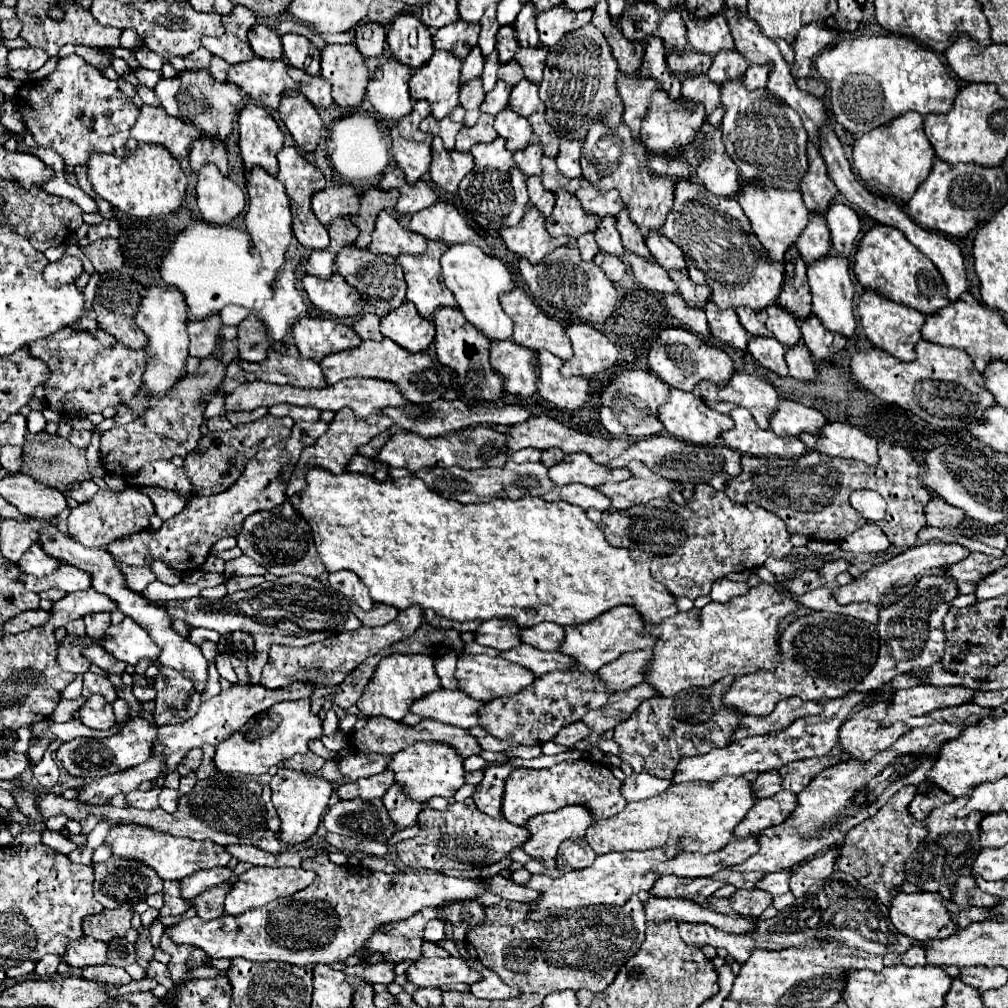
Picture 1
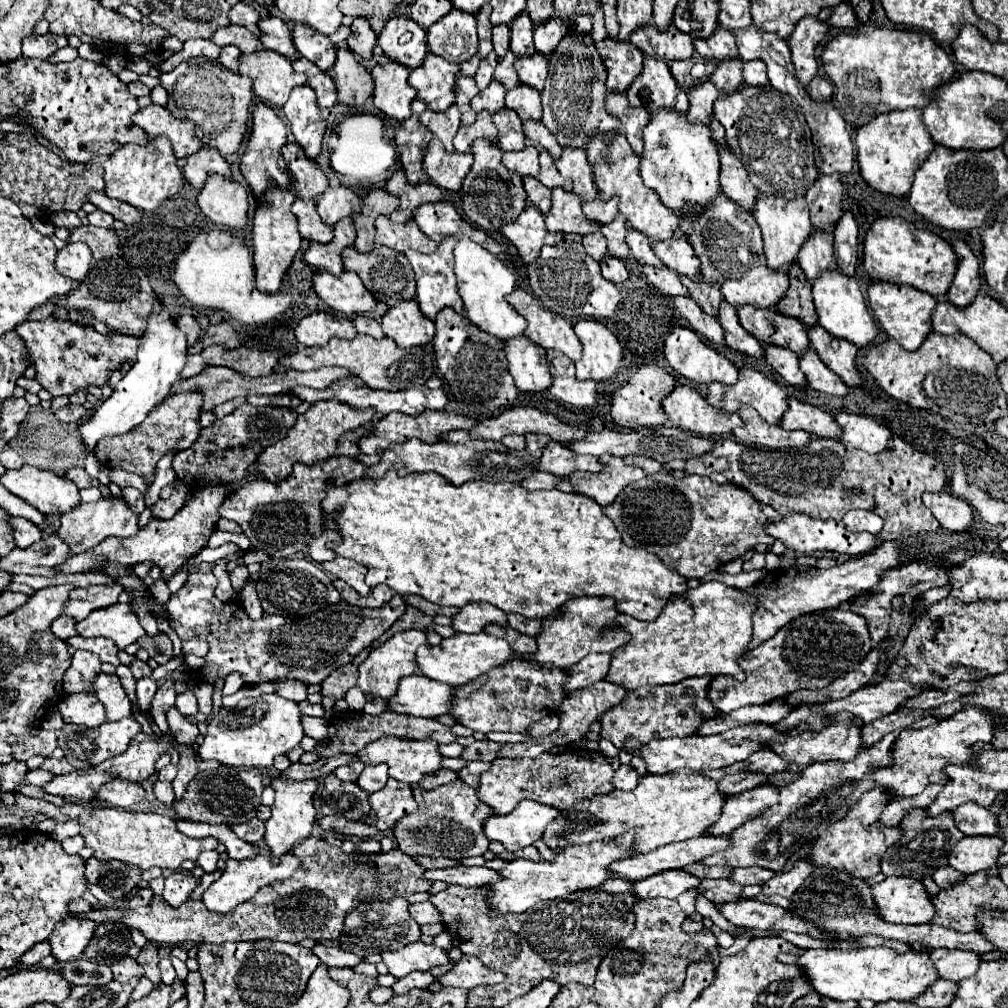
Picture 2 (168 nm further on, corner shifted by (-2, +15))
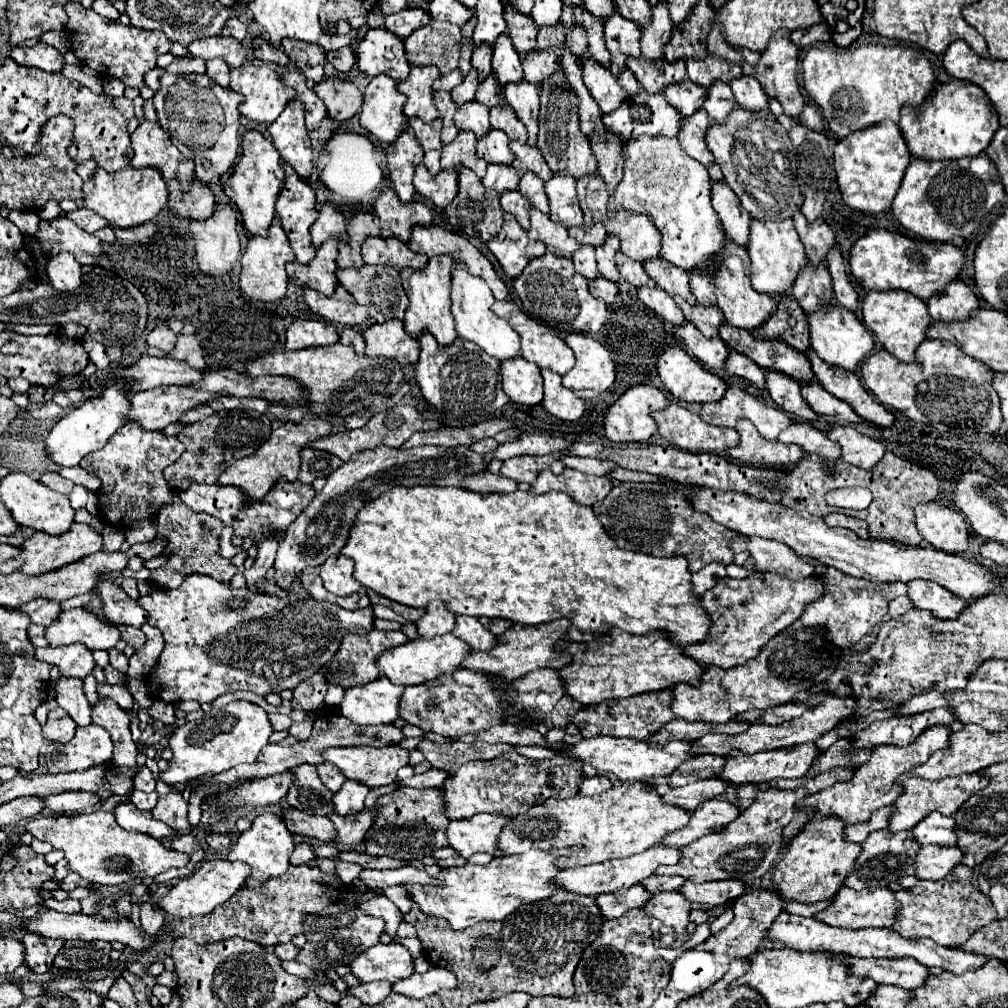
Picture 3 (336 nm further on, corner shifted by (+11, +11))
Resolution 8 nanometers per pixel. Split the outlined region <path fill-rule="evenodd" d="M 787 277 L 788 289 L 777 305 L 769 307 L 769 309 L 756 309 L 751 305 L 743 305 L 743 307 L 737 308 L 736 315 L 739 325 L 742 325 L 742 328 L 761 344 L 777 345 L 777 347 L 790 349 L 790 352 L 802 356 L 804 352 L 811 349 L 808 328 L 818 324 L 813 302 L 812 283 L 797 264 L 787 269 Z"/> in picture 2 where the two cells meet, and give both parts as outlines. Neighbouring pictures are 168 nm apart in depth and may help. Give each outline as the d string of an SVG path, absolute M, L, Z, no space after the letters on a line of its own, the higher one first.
M797 264L787 269L789 286L778 301L775 308L778 313L785 317L794 317L798 322L802 322L807 328L818 324L818 317L814 307L812 283Z
M743 305L737 308L736 315L739 325L763 345L777 345L799 356L811 349L807 326L794 317L781 315L775 306L756 309Z

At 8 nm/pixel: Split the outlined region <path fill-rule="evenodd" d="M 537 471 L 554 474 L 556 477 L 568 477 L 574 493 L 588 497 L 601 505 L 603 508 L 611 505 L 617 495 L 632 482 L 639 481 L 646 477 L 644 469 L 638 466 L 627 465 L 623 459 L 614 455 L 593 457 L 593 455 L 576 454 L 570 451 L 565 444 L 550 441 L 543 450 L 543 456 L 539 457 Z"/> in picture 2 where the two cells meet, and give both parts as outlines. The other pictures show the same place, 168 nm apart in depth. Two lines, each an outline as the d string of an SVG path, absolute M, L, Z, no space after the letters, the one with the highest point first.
M550 441L539 457L536 470L554 474L556 477L568 477L571 473L594 473L601 471L603 465L593 455L576 454L565 444Z
M614 455L600 456L598 463L603 465L601 471L571 473L568 480L574 493L578 492L594 500L603 508L611 505L629 483L639 481L647 475L644 469L627 465L622 458Z

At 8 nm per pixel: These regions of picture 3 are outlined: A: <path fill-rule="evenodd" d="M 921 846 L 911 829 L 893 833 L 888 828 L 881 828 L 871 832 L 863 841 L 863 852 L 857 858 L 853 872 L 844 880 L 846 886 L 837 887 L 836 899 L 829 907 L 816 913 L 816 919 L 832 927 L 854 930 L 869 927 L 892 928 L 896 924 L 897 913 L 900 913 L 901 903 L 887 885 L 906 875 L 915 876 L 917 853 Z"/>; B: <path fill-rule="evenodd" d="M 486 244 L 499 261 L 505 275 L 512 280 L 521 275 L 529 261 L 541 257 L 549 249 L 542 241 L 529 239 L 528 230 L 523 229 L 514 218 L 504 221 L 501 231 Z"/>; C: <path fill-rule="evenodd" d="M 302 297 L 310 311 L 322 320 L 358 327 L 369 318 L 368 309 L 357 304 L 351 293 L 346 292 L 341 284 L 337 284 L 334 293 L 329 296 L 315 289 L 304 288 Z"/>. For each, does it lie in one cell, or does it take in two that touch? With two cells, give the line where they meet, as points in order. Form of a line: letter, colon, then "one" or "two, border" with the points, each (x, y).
A: two, border (845, 886), (850, 886), (857, 890), (865, 887), (887, 887)
B: one
C: one

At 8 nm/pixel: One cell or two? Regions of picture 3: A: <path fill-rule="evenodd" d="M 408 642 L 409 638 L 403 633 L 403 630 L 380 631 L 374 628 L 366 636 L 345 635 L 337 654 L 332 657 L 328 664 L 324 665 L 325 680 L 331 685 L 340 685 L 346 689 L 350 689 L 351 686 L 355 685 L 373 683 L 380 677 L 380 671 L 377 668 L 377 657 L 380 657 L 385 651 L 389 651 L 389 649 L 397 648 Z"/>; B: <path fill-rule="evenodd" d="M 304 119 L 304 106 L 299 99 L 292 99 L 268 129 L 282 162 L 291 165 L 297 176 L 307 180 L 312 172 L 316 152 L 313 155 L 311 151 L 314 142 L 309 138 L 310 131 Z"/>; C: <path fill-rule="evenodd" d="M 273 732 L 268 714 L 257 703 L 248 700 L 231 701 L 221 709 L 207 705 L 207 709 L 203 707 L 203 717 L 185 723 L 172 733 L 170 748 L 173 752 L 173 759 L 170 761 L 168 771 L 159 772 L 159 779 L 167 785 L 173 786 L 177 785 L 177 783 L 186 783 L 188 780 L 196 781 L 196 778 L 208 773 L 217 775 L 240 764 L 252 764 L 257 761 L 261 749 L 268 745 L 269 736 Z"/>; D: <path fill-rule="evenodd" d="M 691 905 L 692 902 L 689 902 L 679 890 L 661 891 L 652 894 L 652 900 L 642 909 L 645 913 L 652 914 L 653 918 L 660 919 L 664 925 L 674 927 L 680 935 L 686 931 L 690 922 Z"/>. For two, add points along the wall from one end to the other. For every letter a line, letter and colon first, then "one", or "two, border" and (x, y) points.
A: one
B: one
C: one
D: one

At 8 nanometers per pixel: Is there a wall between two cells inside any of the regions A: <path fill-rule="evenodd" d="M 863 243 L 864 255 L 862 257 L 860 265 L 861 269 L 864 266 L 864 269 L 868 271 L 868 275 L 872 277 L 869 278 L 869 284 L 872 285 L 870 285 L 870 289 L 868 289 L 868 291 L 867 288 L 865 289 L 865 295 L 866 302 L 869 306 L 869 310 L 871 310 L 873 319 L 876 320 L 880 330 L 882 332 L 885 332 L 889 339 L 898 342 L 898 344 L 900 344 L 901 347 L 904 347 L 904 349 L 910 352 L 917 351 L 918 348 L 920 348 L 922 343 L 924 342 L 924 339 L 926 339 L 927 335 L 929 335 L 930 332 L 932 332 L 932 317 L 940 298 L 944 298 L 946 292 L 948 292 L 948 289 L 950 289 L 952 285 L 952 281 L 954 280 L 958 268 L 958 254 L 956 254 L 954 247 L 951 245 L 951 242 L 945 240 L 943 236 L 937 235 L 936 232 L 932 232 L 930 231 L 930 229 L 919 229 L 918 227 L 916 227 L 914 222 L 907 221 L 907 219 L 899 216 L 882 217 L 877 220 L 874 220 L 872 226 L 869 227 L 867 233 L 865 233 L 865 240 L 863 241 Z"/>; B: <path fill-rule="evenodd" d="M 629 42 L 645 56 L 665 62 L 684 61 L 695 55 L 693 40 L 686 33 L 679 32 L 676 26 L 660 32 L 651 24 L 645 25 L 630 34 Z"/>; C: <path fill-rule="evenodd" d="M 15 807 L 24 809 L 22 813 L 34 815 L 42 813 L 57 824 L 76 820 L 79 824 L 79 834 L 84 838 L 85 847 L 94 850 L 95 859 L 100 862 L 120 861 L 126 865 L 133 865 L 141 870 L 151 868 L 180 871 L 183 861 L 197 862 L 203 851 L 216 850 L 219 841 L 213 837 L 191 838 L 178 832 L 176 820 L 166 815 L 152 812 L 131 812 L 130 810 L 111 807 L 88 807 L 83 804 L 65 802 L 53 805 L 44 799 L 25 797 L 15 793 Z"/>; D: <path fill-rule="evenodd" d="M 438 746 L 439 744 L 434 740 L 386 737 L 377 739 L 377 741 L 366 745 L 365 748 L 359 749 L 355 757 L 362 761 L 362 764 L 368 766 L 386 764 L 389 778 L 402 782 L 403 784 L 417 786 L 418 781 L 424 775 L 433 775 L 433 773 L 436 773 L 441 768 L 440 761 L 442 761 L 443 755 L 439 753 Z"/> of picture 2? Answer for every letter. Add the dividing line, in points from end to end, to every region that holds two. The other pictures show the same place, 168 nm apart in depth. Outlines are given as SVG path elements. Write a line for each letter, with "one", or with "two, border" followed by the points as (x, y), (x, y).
A: two, border (870, 281), (879, 280), (910, 284), (939, 298)
B: one
C: one
D: one

